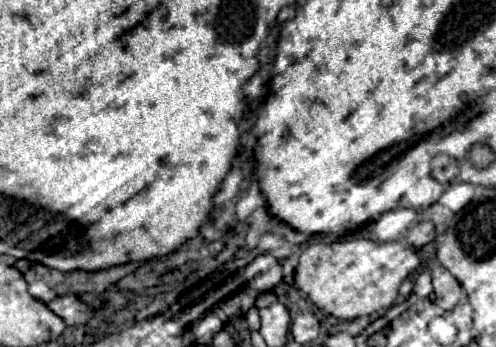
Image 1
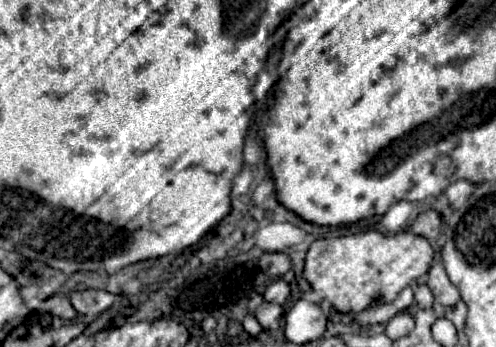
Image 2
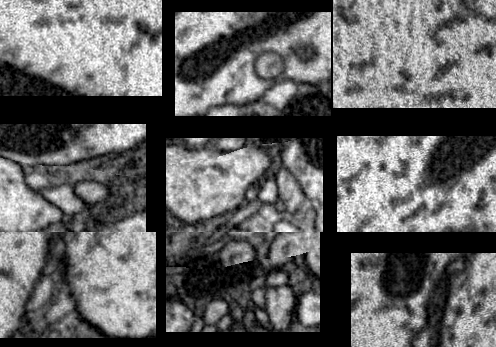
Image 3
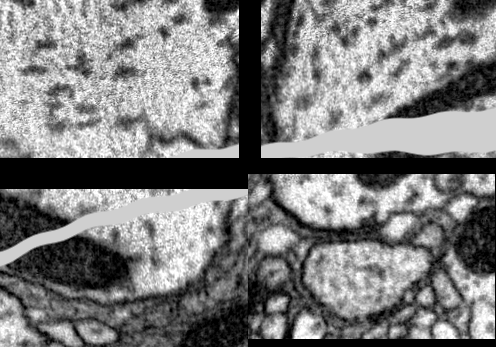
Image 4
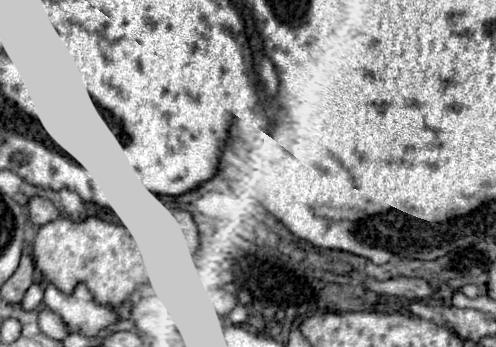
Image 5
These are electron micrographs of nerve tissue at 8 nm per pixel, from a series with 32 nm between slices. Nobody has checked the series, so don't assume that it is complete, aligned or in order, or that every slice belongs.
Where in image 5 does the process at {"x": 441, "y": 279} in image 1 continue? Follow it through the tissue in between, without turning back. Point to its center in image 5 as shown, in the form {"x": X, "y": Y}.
{"x": 13, "y": 290}

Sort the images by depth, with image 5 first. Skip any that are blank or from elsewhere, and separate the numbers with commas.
5, 2, 4, 3, 1

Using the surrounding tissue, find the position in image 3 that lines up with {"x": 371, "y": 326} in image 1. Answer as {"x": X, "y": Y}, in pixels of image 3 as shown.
{"x": 216, "y": 230}

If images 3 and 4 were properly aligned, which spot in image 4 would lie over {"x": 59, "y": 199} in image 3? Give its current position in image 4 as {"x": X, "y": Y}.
{"x": 62, "y": 334}

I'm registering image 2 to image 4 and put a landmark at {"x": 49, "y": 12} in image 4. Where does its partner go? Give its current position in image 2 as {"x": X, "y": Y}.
{"x": 61, "y": 36}

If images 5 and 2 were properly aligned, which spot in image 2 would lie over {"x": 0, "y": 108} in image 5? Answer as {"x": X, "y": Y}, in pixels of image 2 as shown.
{"x": 457, "y": 112}

